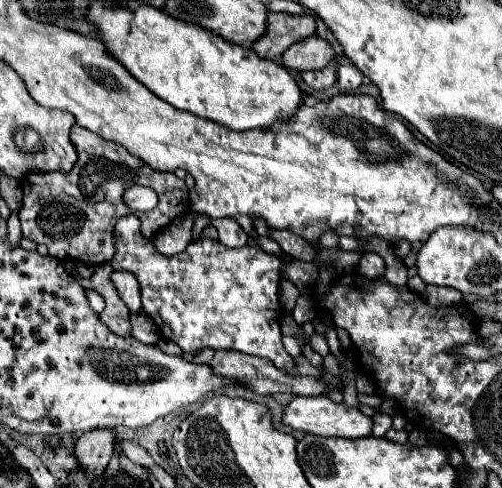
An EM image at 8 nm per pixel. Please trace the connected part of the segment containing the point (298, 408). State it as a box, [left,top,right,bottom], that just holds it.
[282,395,372,439]

